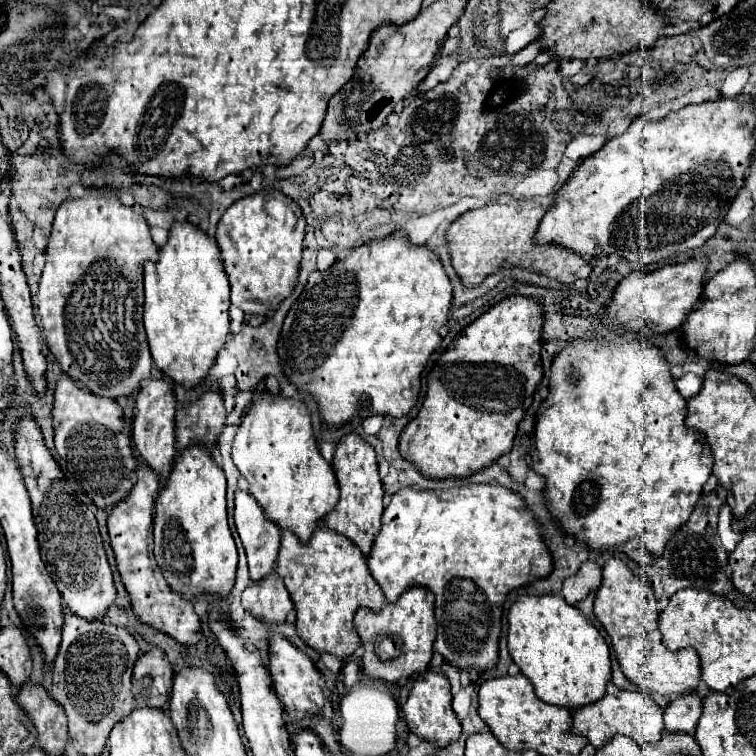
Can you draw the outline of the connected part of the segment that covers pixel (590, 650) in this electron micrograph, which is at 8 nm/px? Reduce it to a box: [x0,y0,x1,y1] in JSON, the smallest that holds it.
[508,595,612,709]

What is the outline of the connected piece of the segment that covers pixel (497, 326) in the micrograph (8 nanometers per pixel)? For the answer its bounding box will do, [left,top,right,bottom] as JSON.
[398,295,542,479]

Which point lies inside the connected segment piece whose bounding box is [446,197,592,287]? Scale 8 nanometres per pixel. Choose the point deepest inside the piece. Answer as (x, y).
(480, 242)

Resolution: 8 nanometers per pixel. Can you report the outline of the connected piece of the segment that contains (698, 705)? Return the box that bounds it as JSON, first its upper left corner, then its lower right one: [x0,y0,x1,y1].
[664,693,702,735]

